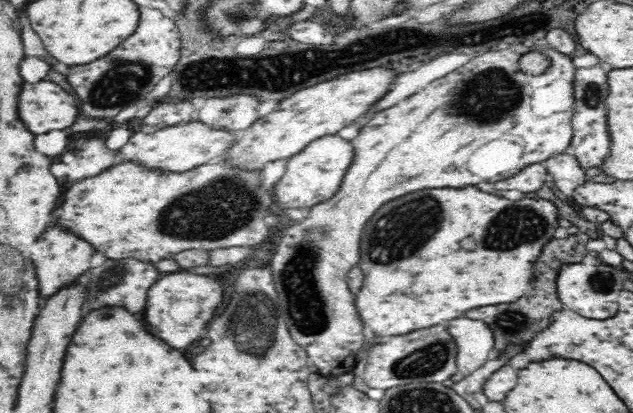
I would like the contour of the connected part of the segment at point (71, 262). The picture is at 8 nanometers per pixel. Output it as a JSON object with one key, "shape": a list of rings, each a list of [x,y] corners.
{"shape":[[[60,222],[47,226],[29,255],[33,262],[40,293],[49,297],[66,283],[78,279],[85,270],[90,269],[90,263],[88,262],[90,262],[90,256],[94,250],[92,243],[85,241],[76,233],[72,233],[72,230],[60,225]]]}

